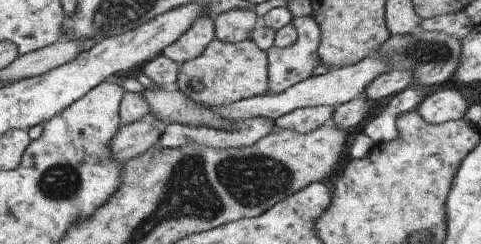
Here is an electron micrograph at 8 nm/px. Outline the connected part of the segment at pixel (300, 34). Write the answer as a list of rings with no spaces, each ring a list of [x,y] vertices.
[[[292,16],[291,23],[296,26],[297,39],[293,45],[278,48],[272,45],[267,54],[267,89],[264,95],[273,95],[285,91],[297,82],[312,76],[313,70],[320,64],[317,58],[317,46],[320,40],[318,25],[308,17]]]

